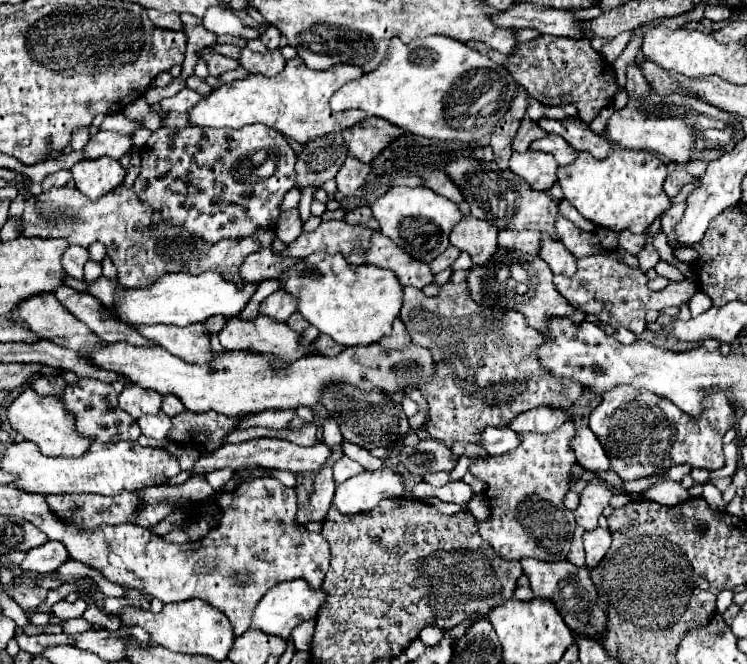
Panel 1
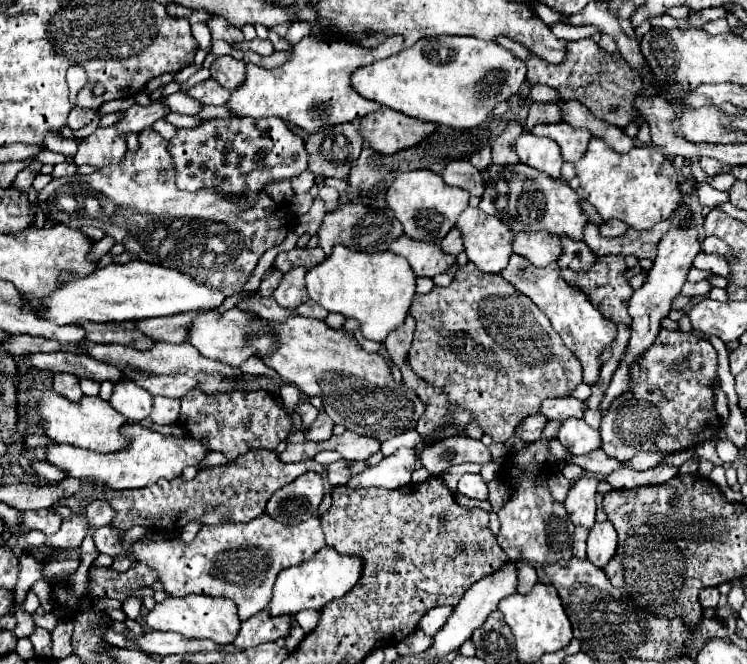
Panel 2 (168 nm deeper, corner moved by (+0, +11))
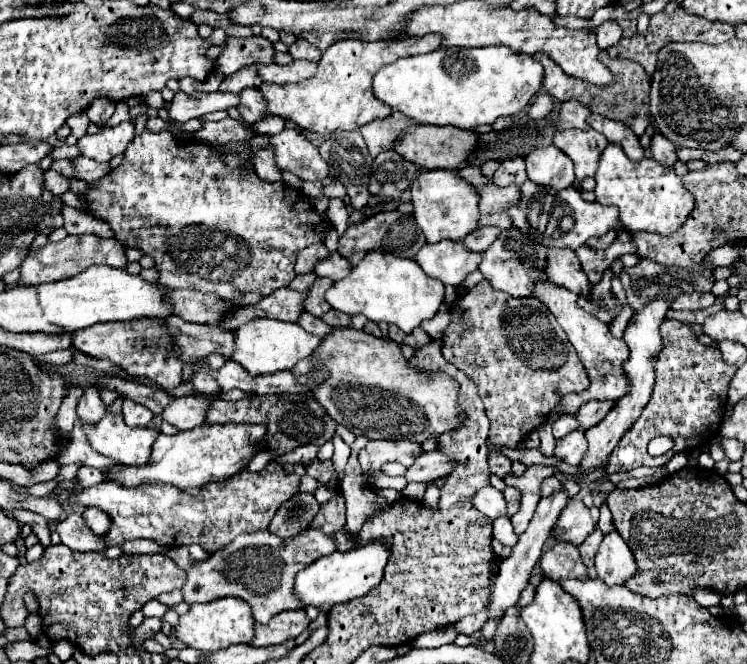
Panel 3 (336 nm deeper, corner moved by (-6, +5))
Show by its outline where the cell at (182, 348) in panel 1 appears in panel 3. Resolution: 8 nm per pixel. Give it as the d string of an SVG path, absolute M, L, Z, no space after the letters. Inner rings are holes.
M256 319L236 329L236 351L232 359L242 363L242 367L250 375L266 375L266 373L292 369L298 361L310 357L320 343L322 343L320 337L304 331L298 323Z

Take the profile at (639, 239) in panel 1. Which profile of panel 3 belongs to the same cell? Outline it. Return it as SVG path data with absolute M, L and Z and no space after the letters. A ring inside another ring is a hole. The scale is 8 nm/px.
M610 231L608 235L600 237L600 239L588 239L588 247L594 247L594 249L608 249L612 245L612 241L616 239L616 231Z

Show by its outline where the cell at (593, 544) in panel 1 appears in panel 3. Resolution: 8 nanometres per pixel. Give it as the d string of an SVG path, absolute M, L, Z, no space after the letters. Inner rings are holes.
M612 531L604 535L600 549L596 553L596 573L606 585L624 585L632 575L636 575L638 565L626 541Z

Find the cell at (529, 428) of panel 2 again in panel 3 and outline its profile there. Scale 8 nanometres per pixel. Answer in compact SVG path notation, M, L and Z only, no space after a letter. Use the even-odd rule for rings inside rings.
M562 415L562 417L554 423L554 427L552 427L554 439L562 439L564 435L568 435L568 433L574 431L574 429L582 429L580 423L578 423L572 415Z

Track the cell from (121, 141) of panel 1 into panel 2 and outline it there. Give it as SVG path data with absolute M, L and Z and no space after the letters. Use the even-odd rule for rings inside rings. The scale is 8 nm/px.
M152 103L148 107L140 107L140 105L132 105L128 111L124 111L124 117L114 123L114 129L126 137L128 133L140 133L146 127L150 127L154 121L162 119L168 111L164 109L162 103Z

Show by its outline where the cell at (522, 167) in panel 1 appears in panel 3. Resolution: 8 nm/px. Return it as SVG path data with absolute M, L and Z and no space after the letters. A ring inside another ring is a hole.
M556 145L534 149L526 157L526 171L528 179L536 185L546 185L554 189L566 189L576 181L572 159Z

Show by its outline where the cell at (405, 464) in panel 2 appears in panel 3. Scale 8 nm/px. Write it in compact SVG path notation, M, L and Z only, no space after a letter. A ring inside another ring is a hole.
M430 451L420 455L420 459L416 459L416 463L408 469L406 479L408 481L436 481L436 479L444 479L448 477L452 471L456 469L456 461L440 451Z

